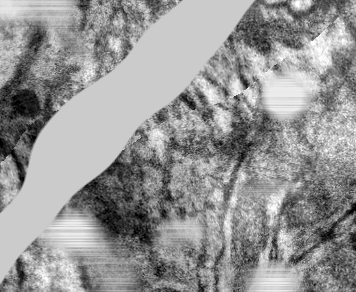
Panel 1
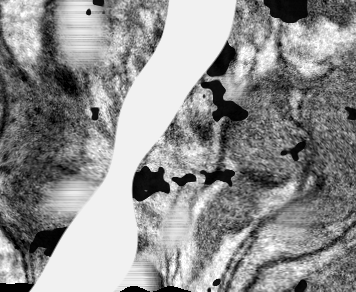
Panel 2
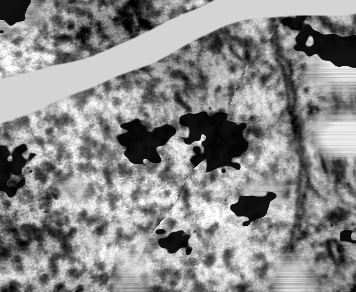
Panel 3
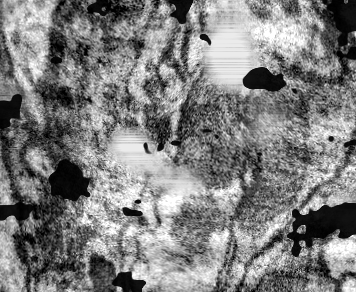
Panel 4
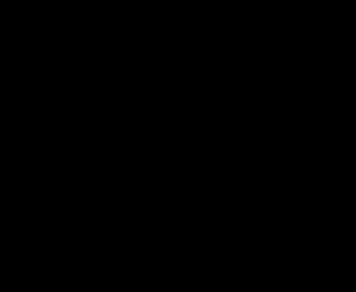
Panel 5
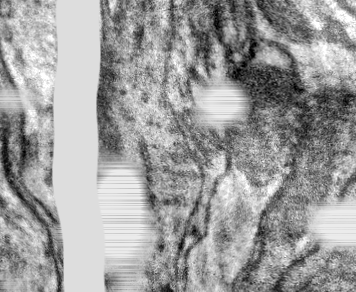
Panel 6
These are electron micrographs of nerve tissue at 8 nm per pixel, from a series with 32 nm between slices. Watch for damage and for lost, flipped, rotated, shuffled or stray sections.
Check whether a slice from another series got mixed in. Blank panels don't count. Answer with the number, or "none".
3

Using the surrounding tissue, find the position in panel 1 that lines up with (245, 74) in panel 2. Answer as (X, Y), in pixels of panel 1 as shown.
(257, 98)

